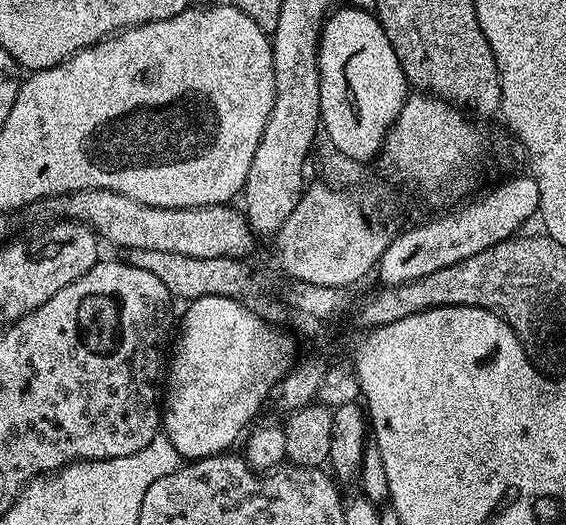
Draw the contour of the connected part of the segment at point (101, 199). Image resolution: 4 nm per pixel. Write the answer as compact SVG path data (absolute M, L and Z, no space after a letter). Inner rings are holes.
M104 187L69 192L41 199L29 204L34 215L58 214L73 222L89 226L104 240L128 250L130 248L157 249L162 252L182 253L183 256L245 258L256 241L247 216L235 206L216 204L200 207L156 207L134 201L125 194L114 193Z

